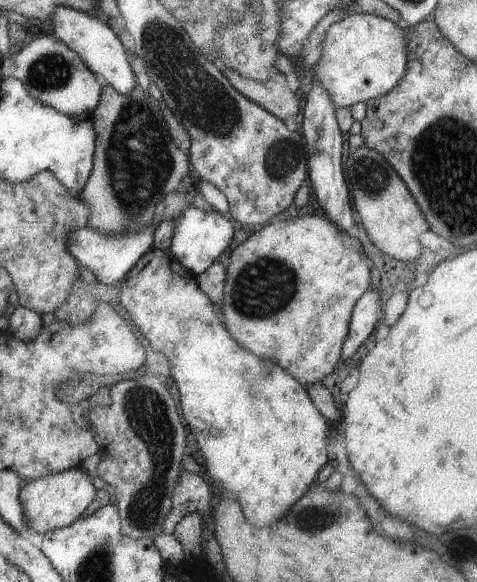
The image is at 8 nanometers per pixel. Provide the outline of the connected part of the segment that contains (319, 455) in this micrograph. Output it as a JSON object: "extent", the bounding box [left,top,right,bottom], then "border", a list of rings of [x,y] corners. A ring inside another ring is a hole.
{"extent":[121,247,329,527],"border":[[[154,247],[140,260],[139,265],[125,274],[121,305],[131,314],[135,331],[145,344],[152,345],[170,359],[171,380],[180,388],[184,420],[196,436],[206,460],[208,476],[224,494],[236,498],[255,527],[270,526],[296,506],[329,461],[326,452],[328,422],[316,410],[317,406],[308,398],[302,383],[284,367],[236,344],[220,320],[220,310],[200,288],[196,274],[175,256]]]}

